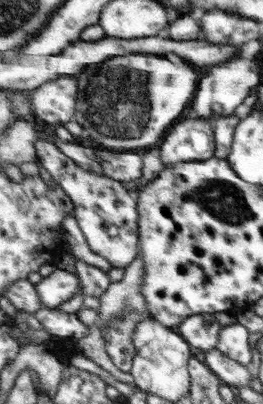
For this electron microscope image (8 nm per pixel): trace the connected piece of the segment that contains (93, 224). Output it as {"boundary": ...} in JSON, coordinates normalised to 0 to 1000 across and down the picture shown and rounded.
{"boundary":[[[144,344],[133,366],[141,396],[194,431],[205,450],[247,468],[285,507],[281,535],[346,619],[395,636],[430,661],[471,666],[517,636],[529,616],[510,480],[384,421],[308,418],[202,349]]]}

